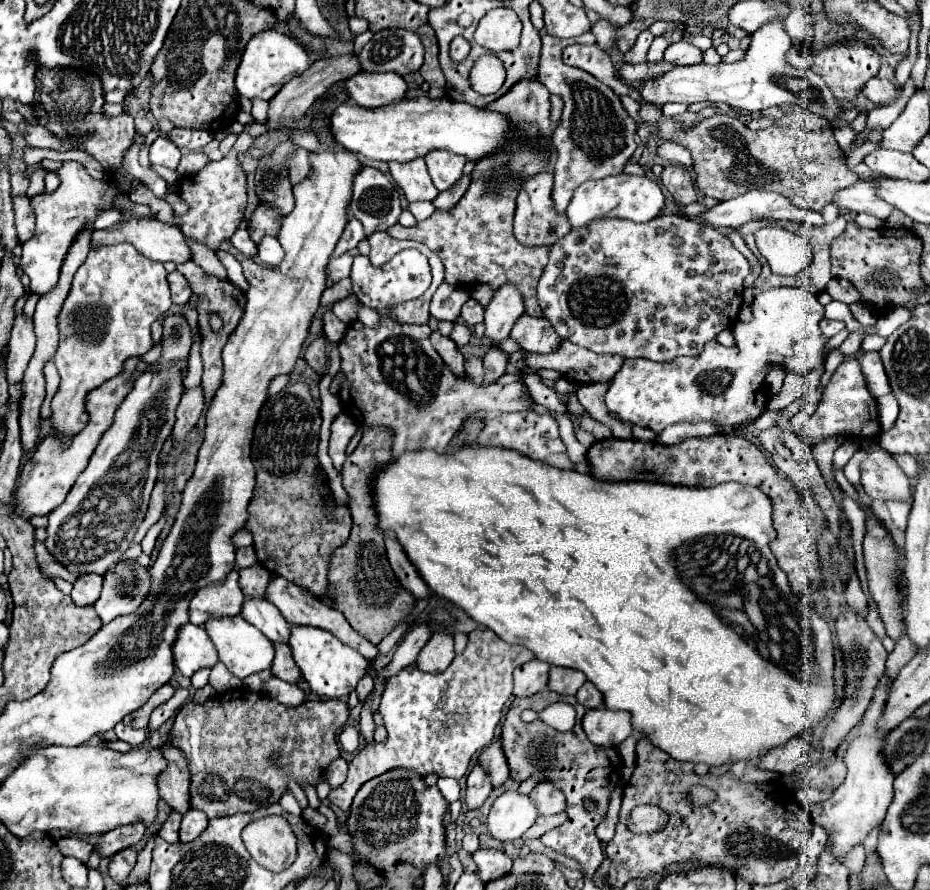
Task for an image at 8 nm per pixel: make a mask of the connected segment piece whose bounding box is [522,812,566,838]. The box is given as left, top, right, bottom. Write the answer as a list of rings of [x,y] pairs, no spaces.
[[[564,812],[552,814],[552,816],[538,816],[536,824],[534,824],[522,838],[540,838],[544,832],[560,826],[564,820],[566,820],[566,814],[564,814]]]

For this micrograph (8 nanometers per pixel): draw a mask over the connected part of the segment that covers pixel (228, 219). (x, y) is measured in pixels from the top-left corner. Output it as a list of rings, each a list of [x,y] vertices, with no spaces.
[[[250,126],[244,127],[226,158],[206,164],[194,176],[184,176],[178,188],[182,200],[190,204],[188,214],[184,214],[179,223],[182,233],[206,244],[214,251],[219,249],[221,242],[230,239],[236,232],[242,212],[246,208],[246,172],[242,170],[242,166],[238,166],[237,156],[239,153],[246,153],[254,140],[247,132]]]

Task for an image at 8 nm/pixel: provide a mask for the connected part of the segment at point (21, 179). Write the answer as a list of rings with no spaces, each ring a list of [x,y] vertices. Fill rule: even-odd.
[[[14,174],[10,182],[12,182],[12,196],[26,196],[26,190],[28,190],[26,174]]]

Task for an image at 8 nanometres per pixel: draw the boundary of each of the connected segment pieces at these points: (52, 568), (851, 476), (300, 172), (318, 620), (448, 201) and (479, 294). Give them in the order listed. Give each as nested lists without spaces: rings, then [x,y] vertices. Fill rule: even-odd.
[[[38,540],[34,542],[34,552],[36,552],[36,562],[40,564],[40,570],[42,570],[44,574],[48,574],[50,578],[60,576],[60,578],[70,580],[70,582],[74,582],[74,580],[78,578],[78,574],[72,574],[72,572],[64,570],[62,564],[58,564],[56,560],[52,560],[52,556],[48,556],[48,550],[44,548],[42,542],[38,542]]]
[[[860,448],[854,456],[852,456],[852,460],[844,466],[844,474],[846,474],[846,478],[856,486],[858,482],[860,482],[860,464],[862,464],[862,460],[868,456],[868,452],[864,450],[864,448]]]
[[[298,148],[292,158],[288,158],[288,168],[290,168],[290,180],[292,184],[300,184],[308,174],[312,174],[312,164],[310,164],[310,152],[304,148]]]
[[[272,576],[272,580],[268,582],[266,588],[266,598],[282,612],[282,616],[290,622],[290,624],[300,624],[300,626],[314,626],[314,628],[322,628],[332,632],[338,640],[342,640],[344,644],[348,644],[350,648],[358,650],[364,658],[374,660],[378,656],[378,648],[374,644],[368,644],[368,640],[364,640],[364,636],[360,636],[358,632],[352,632],[352,626],[348,624],[348,620],[344,620],[344,614],[340,614],[338,610],[326,606],[320,598],[316,598],[312,592],[308,592],[306,588],[298,586],[296,582],[286,580],[284,576]]]
[[[462,176],[452,188],[440,192],[440,194],[432,200],[432,204],[436,206],[436,210],[444,210],[444,212],[452,210],[452,208],[458,204],[458,200],[464,196],[464,192],[468,190],[468,184],[470,184],[470,176]]]
[[[478,284],[478,286],[472,290],[472,296],[474,296],[482,306],[488,306],[488,304],[490,304],[492,294],[494,294],[494,290],[492,290],[490,284]]]

